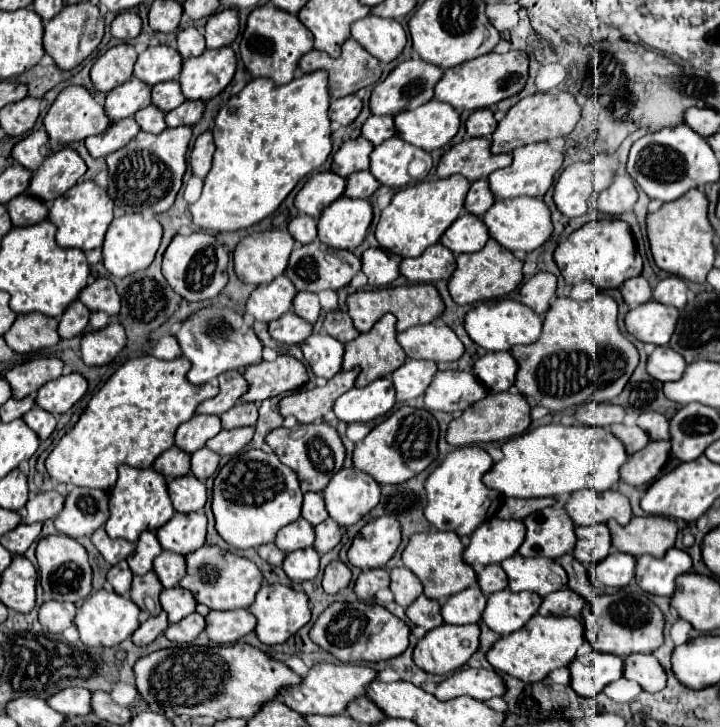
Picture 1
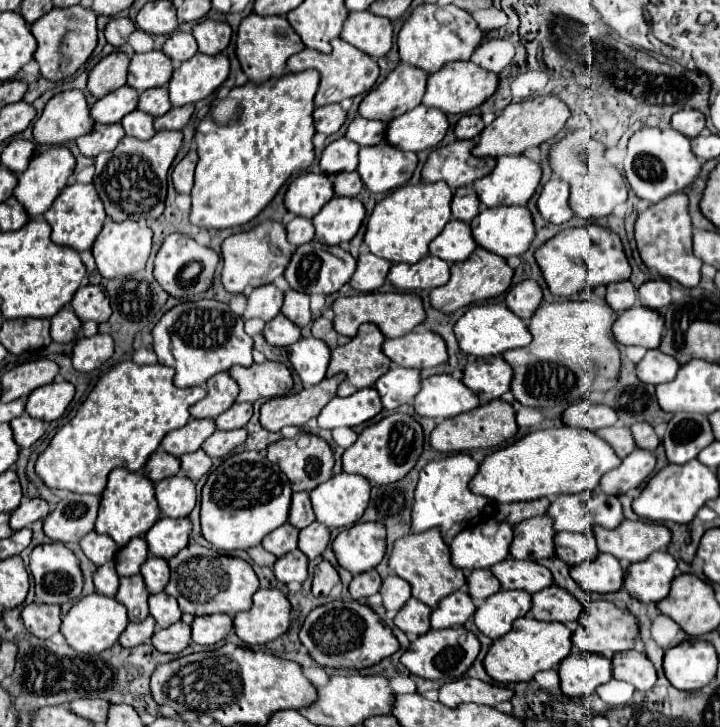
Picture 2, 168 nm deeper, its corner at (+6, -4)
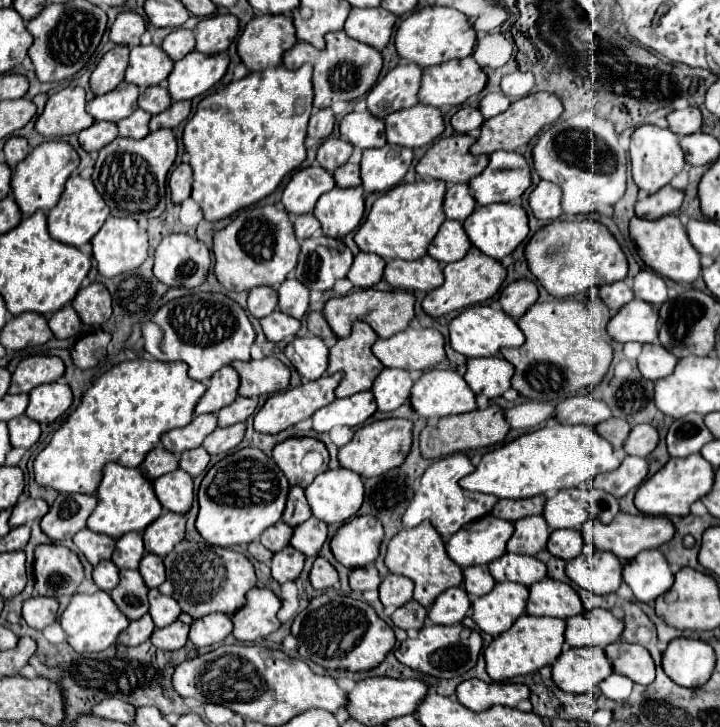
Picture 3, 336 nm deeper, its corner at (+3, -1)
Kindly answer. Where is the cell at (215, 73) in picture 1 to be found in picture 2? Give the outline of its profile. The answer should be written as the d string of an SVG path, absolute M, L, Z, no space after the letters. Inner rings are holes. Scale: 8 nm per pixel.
M196 53L174 71L168 83L172 105L182 107L210 97L228 79L228 73L230 61L226 55Z

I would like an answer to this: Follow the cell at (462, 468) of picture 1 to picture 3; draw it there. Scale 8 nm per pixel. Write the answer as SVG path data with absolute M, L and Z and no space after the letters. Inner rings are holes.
M453 454L453 456L445 456L445 458L439 458L437 462L433 462L421 476L421 484L419 484L409 508L405 510L405 514L401 518L403 526L415 528L423 520L429 520L435 526L435 530L443 536L443 540L447 540L465 524L469 524L481 516L487 516L493 510L497 498L489 496L489 494L481 494L481 492L469 492L459 486L459 480L463 476L471 474L473 470L475 470L475 466L469 462L469 458L465 454Z

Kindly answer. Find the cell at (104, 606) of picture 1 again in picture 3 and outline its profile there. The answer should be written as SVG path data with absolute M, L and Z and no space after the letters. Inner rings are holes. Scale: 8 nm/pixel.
M97 590L95 594L73 594L69 606L61 614L61 626L75 652L101 652L115 644L117 636L129 626L129 620L107 592Z

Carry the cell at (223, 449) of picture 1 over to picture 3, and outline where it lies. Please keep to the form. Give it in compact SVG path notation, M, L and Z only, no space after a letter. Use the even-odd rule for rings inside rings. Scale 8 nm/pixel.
M233 424L229 428L215 428L215 432L209 438L205 438L203 448L209 454L223 454L235 448L243 440L243 434L245 434L245 424Z

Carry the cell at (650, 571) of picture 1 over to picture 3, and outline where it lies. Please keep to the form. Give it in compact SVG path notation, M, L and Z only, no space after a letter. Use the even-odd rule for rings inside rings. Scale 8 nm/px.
M643 550L623 566L623 582L639 602L653 602L673 586L673 572L659 550Z

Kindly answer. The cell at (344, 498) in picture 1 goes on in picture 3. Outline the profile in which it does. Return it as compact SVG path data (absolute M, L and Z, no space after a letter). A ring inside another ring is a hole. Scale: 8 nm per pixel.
M345 468L327 470L305 488L305 496L315 518L327 524L345 522L363 502L363 480Z

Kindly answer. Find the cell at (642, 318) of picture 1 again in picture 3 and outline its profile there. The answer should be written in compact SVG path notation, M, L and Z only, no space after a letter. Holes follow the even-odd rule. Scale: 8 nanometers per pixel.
M631 300L607 324L607 332L615 342L655 342L659 332L659 314L643 300Z

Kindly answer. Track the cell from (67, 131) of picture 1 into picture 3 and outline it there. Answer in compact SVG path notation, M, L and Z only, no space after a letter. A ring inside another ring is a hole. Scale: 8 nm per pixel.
M69 86L53 94L41 116L35 120L35 130L45 138L59 138L77 134L93 124L93 118L85 110L85 90Z

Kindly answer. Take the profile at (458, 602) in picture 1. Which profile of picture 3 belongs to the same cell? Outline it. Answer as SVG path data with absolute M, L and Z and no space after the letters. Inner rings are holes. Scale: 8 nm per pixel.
M457 586L449 588L443 594L439 594L429 610L429 620L433 624L459 624L471 608L471 600L467 592Z

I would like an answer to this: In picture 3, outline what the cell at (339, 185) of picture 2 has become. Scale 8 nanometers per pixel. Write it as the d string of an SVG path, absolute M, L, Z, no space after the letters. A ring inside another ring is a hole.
M343 164L339 170L333 172L333 178L339 188L351 188L351 186L361 186L361 176L359 176L359 164Z

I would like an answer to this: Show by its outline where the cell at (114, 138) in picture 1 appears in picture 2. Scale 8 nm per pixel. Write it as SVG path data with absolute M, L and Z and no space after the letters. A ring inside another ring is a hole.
M96 123L92 133L82 135L78 139L78 147L80 147L80 153L84 157L96 157L102 151L116 149L116 145L120 143L122 137L124 137L124 129L120 123L116 123L116 125Z

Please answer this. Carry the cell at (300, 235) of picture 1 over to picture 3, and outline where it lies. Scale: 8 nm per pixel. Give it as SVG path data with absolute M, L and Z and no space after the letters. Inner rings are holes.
M303 214L303 216L295 218L295 234L297 234L299 242L319 234L319 230L321 230L321 224L313 214Z

